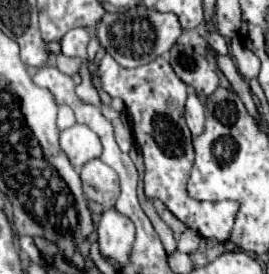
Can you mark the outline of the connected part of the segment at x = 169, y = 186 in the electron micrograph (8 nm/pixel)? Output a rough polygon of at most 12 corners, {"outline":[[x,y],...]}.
{"outline":[[111,55],[103,89],[125,101],[145,195],[205,239],[229,241],[233,201],[189,197],[187,85],[165,57]]}

